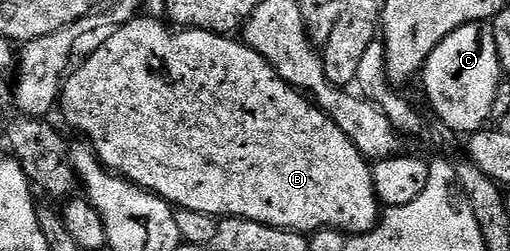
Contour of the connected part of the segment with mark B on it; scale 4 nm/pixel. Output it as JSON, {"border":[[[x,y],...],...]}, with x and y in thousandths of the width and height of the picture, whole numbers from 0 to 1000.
{"border":[[[276,76],[251,80],[224,124],[229,127],[224,143],[214,143],[208,159],[204,147],[190,187],[173,211],[171,231],[161,235],[167,243],[161,247],[159,275],[151,291],[145,283],[120,355],[116,430],[127,442],[129,486],[139,506],[167,526],[165,554],[180,574],[190,633],[208,669],[227,685],[231,701],[243,701],[284,761],[318,781],[349,833],[402,845],[420,869],[498,876],[510,892],[529,892],[535,908],[563,908],[571,924],[592,932],[616,932],[629,912],[659,912],[675,932],[706,932],[724,924],[739,900],[743,801],[735,773],[725,641],[708,618],[706,598],[684,562],[680,534],[673,534],[669,506],[649,466],[639,462],[620,410],[600,394],[573,335],[551,319],[543,283],[510,215],[455,139],[388,112],[345,112],[322,76]]]}

